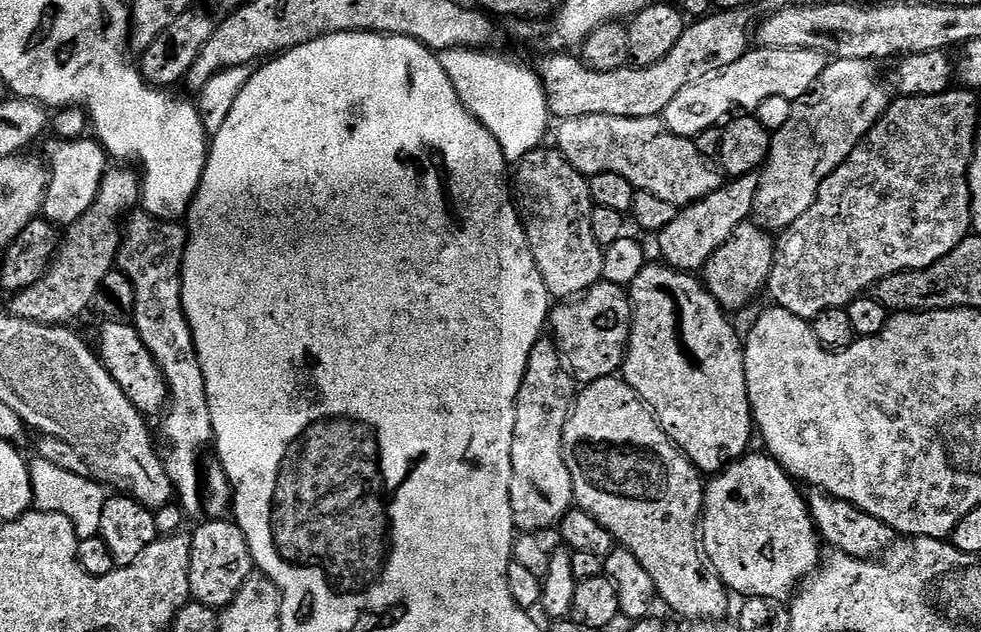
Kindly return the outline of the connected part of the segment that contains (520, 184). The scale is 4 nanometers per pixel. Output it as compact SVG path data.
M541 146L536 148L530 154L526 154L524 159L519 161L517 170L514 172L514 203L519 211L520 220L524 224L524 233L528 239L528 245L530 250L534 254L534 262L538 266L538 270L542 274L542 278L546 282L546 290L549 297L556 302L568 302L577 296L584 295L588 289L595 286L595 284L601 283L603 274L603 262L605 249L601 248L600 244L594 238L594 234L590 230L590 218L592 217L592 209L594 207L592 203L592 195L590 194L590 186L588 185L589 177L583 176L578 170L574 170L574 166L569 160L564 157L560 151L555 147L548 148L549 146Z

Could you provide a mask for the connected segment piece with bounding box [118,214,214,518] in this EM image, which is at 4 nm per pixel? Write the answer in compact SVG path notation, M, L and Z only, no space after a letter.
M147 214L139 215L133 215L127 221L126 235L120 245L118 268L128 277L136 291L134 326L164 374L167 395L172 395L172 405L164 420L164 432L168 435L168 444L172 449L168 456L166 452L164 469L172 479L175 499L183 508L185 517L192 518L199 512L203 513L206 508L206 500L202 495L200 451L207 444L209 447L214 437L206 378L202 374L192 328L188 324L182 302L184 252L188 248L190 233L183 223L160 220Z

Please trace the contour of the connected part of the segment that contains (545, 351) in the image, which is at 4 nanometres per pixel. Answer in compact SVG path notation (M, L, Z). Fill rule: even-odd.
M541 338L534 346L528 359L526 374L522 378L522 386L516 399L516 433L514 434L514 450L512 451L512 517L517 529L524 534L544 534L547 528L555 529L570 511L574 504L572 495L572 475L568 469L568 460L564 457L564 427L576 403L578 381L568 371L560 349L551 339Z

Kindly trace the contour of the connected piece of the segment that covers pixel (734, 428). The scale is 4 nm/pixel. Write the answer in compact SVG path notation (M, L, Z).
M648 262L641 273L630 285L630 299L632 306L632 333L628 339L628 352L624 355L624 366L622 378L628 383L641 400L647 404L660 429L671 438L672 443L696 465L697 469L704 474L715 474L725 467L726 462L739 460L741 456L749 451L748 443L754 440L754 421L752 418L752 407L748 397L748 383L746 382L746 366L744 365L744 340L736 333L736 328L731 324L729 313L720 307L718 301L710 295L708 289L695 275L687 272L678 272L675 268L669 268L663 262Z

